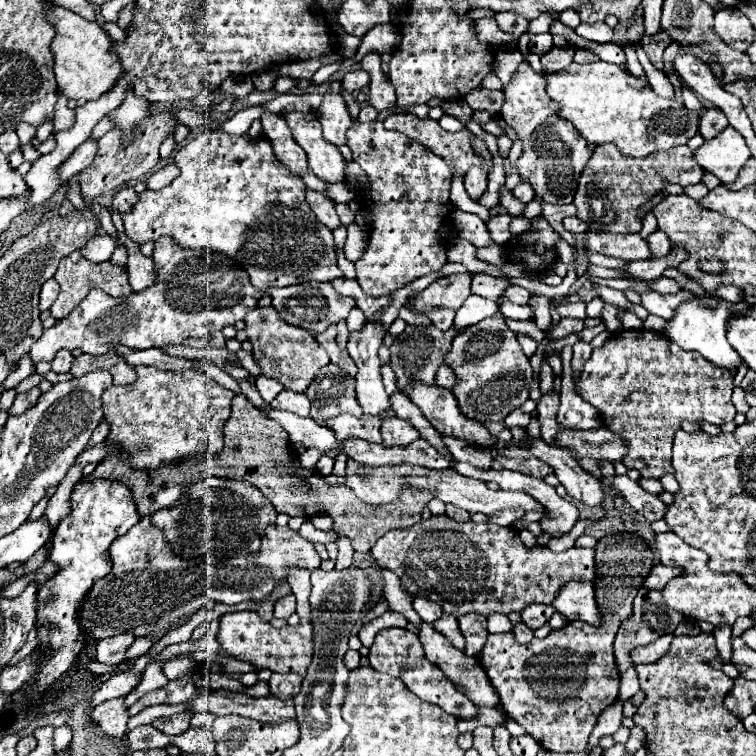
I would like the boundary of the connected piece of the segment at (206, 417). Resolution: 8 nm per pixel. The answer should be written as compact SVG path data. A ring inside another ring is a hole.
M136 366L134 372L138 374L136 382L128 386L110 386L102 394L102 408L104 408L104 422L110 424L110 432L106 438L108 458L122 456L126 462L136 470L158 470L162 466L178 464L190 456L206 458L220 454L224 444L224 422L230 418L230 402L234 392L220 386L214 378L206 376L200 370L174 370L162 372L152 366Z

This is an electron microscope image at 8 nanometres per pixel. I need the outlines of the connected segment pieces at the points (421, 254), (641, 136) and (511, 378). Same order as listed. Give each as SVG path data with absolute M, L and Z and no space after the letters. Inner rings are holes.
M354 122L352 128L346 132L346 136L354 160L360 164L360 168L370 180L370 196L364 200L366 200L366 210L372 218L370 224L372 232L364 256L356 260L356 280L368 296L386 296L388 292L406 286L414 278L436 272L446 264L448 246L438 244L434 234L444 224L444 220L450 222L442 214L442 204L448 204L450 200L448 196L450 196L452 170L432 150L424 148L422 144L416 144L402 132L382 128L382 122L366 122L366 124Z
M572 62L572 66L580 68L574 72L562 70L554 74L544 74L544 78L548 80L546 92L552 100L560 104L558 116L572 122L588 144L598 146L612 142L624 156L642 158L650 152L670 150L674 146L686 144L698 132L698 116L694 112L686 110L674 98L656 96L650 86L646 86L630 72L624 72L624 68L608 62ZM682 108L684 118L678 116Z
M502 312L464 328L454 340L444 364L456 372L458 384L452 390L462 412L480 422L502 422L514 408L530 398L534 372L530 358L522 352L516 334L508 328Z

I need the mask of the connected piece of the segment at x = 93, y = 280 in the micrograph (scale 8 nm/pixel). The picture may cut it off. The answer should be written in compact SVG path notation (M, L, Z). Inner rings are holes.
M72 252L70 256L66 256L66 258L60 260L54 278L56 278L56 282L60 284L60 294L58 294L56 302L52 304L50 312L52 312L52 316L58 318L58 320L60 320L60 318L66 318L66 316L88 296L88 292L94 290L94 288L100 288L100 290L104 290L106 294L114 296L114 298L124 298L124 296L132 294L126 268L114 266L114 264L110 264L110 262L94 264L94 262L88 262L86 258L82 258L78 252Z

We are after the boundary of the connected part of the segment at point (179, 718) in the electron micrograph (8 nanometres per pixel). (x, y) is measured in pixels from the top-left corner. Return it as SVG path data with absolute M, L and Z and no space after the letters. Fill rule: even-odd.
M180 712L180 714L168 716L168 718L156 718L152 722L152 726L158 728L158 730L162 730L164 734L182 734L182 732L188 730L190 718L192 718L190 712Z

